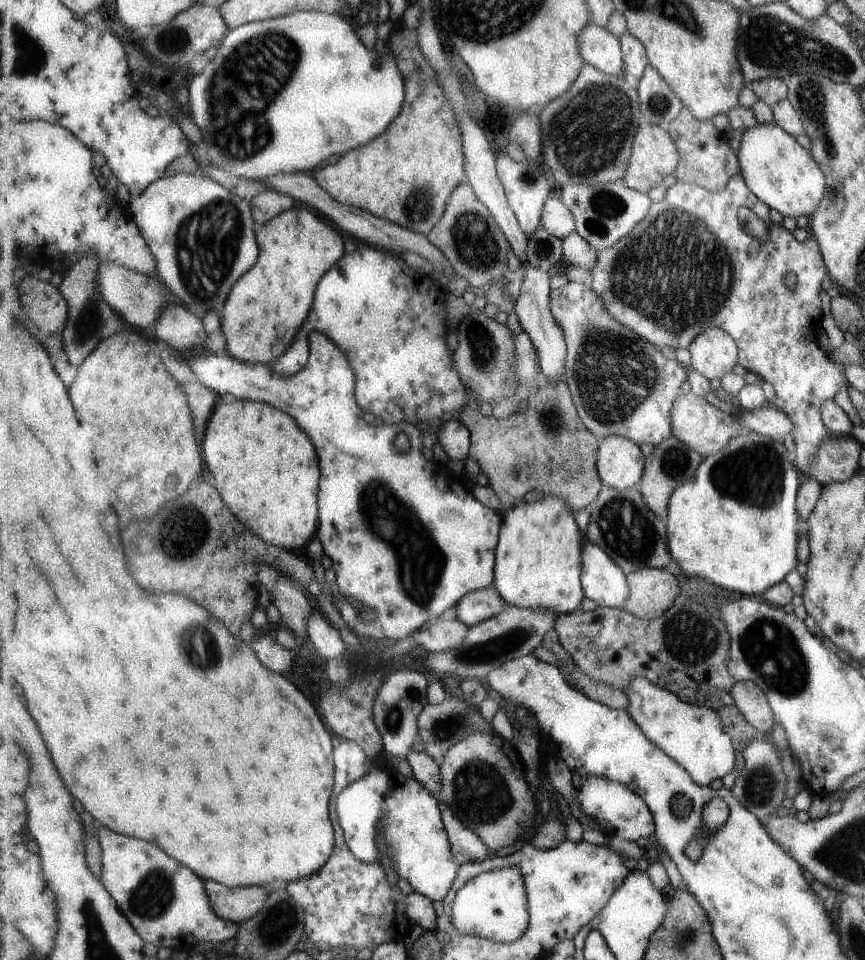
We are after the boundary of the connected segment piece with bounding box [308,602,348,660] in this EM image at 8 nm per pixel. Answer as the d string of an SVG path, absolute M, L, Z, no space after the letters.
M315 604L314 612L308 624L309 638L316 650L327 658L339 658L345 655L348 646L341 642L339 630L329 621L327 616L319 614L319 607Z

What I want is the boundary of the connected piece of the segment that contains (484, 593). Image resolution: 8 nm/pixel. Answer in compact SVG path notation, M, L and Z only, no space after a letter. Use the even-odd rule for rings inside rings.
M495 586L466 594L457 604L453 615L468 627L496 617L507 603Z

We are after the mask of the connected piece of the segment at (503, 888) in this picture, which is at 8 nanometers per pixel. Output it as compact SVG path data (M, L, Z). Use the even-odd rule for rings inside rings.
M507 867L490 873L481 873L457 893L453 905L453 924L459 932L466 935L490 938L500 943L519 940L530 922L526 892L520 868Z

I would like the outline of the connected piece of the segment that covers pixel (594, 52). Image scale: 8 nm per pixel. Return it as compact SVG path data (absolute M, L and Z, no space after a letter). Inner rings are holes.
M592 23L584 28L579 40L581 54L587 63L605 74L623 78L626 70L620 39L605 27Z

